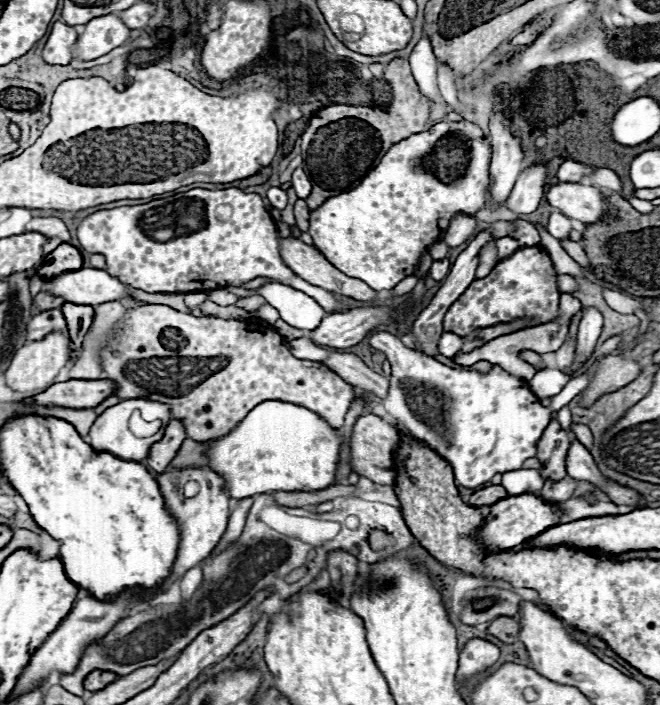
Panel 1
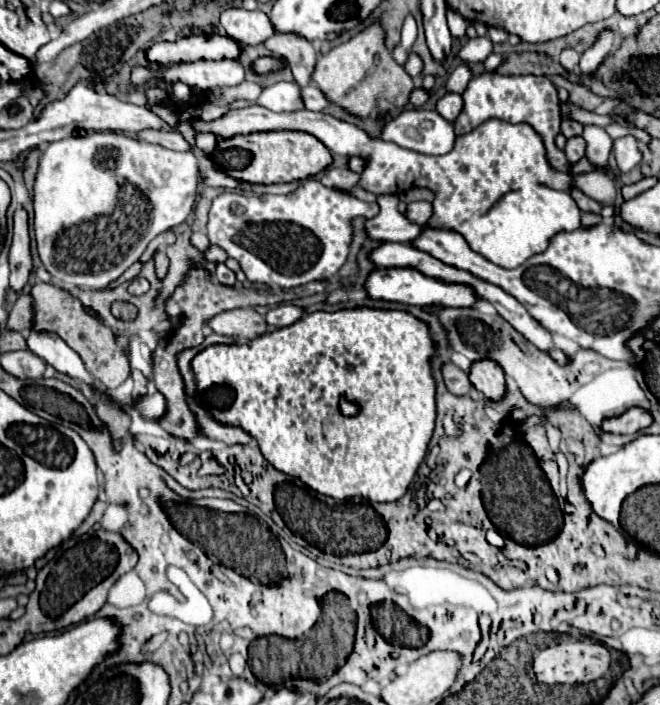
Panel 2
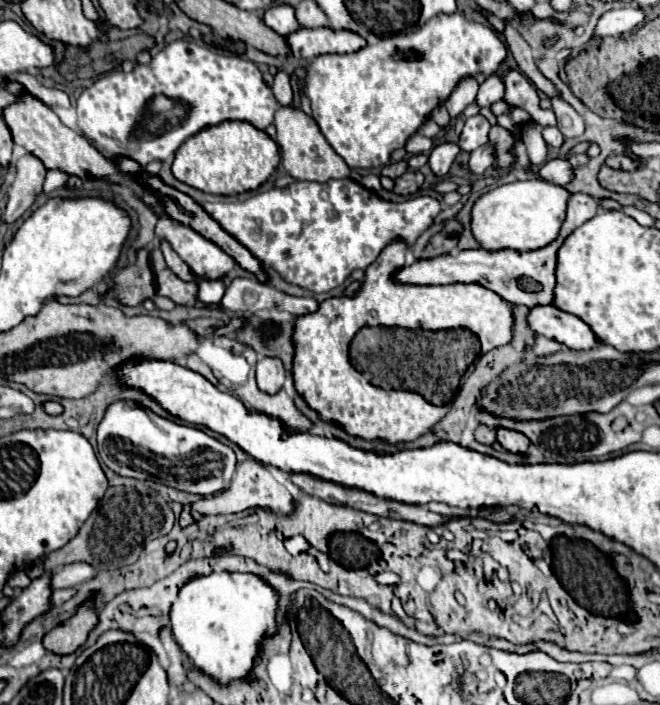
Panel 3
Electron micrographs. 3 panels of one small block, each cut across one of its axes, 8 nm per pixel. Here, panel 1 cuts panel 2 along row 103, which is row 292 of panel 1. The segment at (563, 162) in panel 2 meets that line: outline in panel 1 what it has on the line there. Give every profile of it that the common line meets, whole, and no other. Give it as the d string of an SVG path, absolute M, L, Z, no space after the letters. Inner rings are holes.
M542 246L518 248L512 256L500 260L486 278L474 280L466 292L450 306L442 322L444 332L468 336L474 330L496 324L510 324L518 318L528 318L532 322L530 326L544 324L546 294L560 294L556 286L556 270L548 252Z

